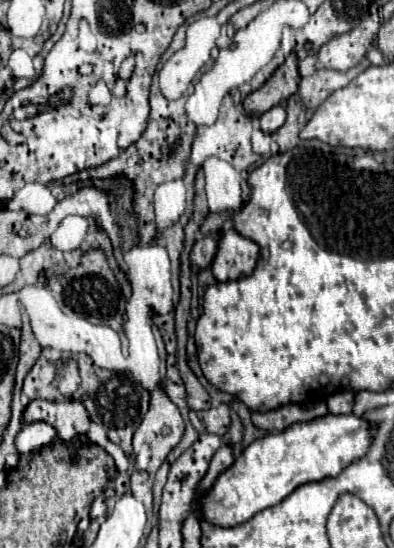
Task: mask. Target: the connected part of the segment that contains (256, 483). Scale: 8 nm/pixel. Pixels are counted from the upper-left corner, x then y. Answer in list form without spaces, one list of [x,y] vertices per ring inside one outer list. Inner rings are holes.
[[[326,414],[326,416],[320,416],[320,418],[308,420],[308,422],[292,424],[292,426],[288,426],[282,432],[270,432],[268,436],[254,440],[240,454],[240,458],[236,458],[236,462],[224,474],[218,476],[214,488],[210,492],[206,492],[206,496],[200,500],[200,504],[202,504],[200,514],[202,514],[202,518],[206,518],[208,522],[218,524],[218,526],[242,524],[242,522],[250,520],[256,512],[280,504],[298,486],[338,476],[346,466],[350,466],[352,462],[356,462],[356,460],[366,456],[376,432],[378,432],[378,426],[374,422],[360,420],[354,414],[344,414],[344,416]]]

